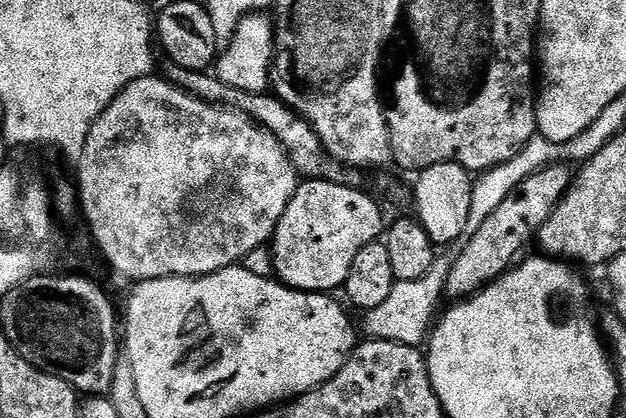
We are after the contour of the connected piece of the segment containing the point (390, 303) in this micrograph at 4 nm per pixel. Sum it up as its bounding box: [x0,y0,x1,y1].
[364,254,453,345]

